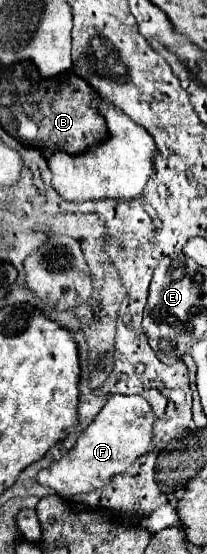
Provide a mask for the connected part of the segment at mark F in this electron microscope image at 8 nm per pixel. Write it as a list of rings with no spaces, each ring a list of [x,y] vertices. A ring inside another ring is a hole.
[[[110,396],[92,424],[78,436],[74,448],[70,448],[58,462],[38,472],[38,484],[52,488],[62,498],[72,498],[76,494],[92,492],[106,486],[112,476],[126,472],[138,456],[150,450],[152,424],[152,408],[142,396]]]

